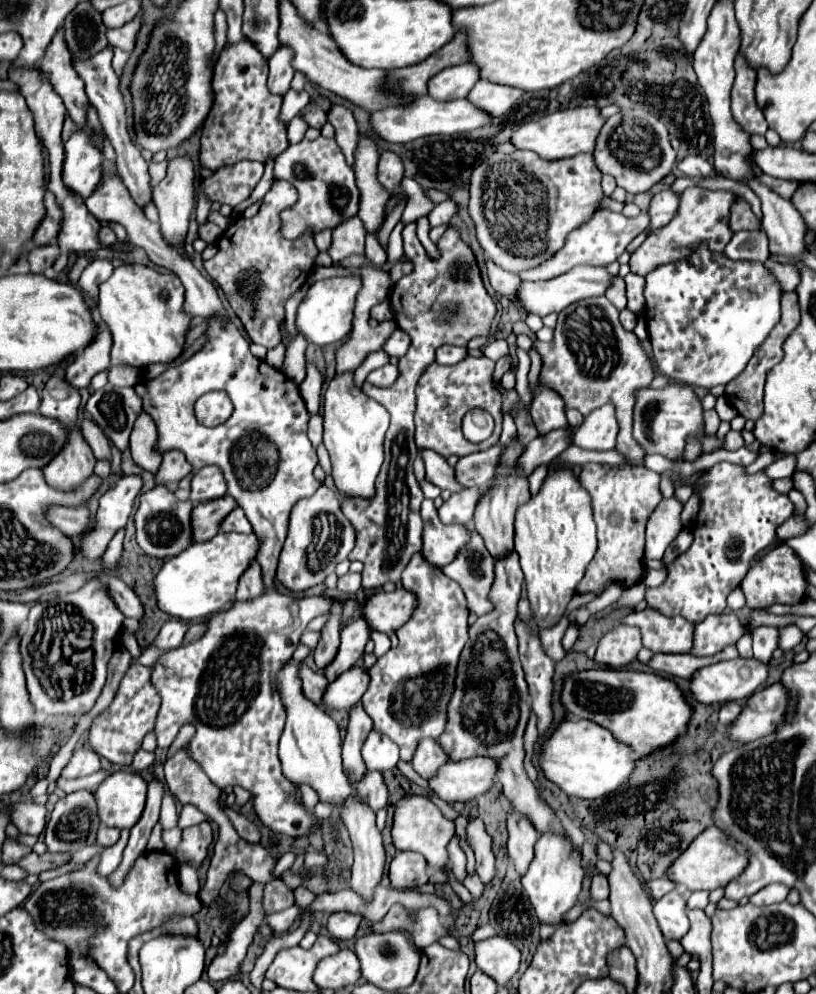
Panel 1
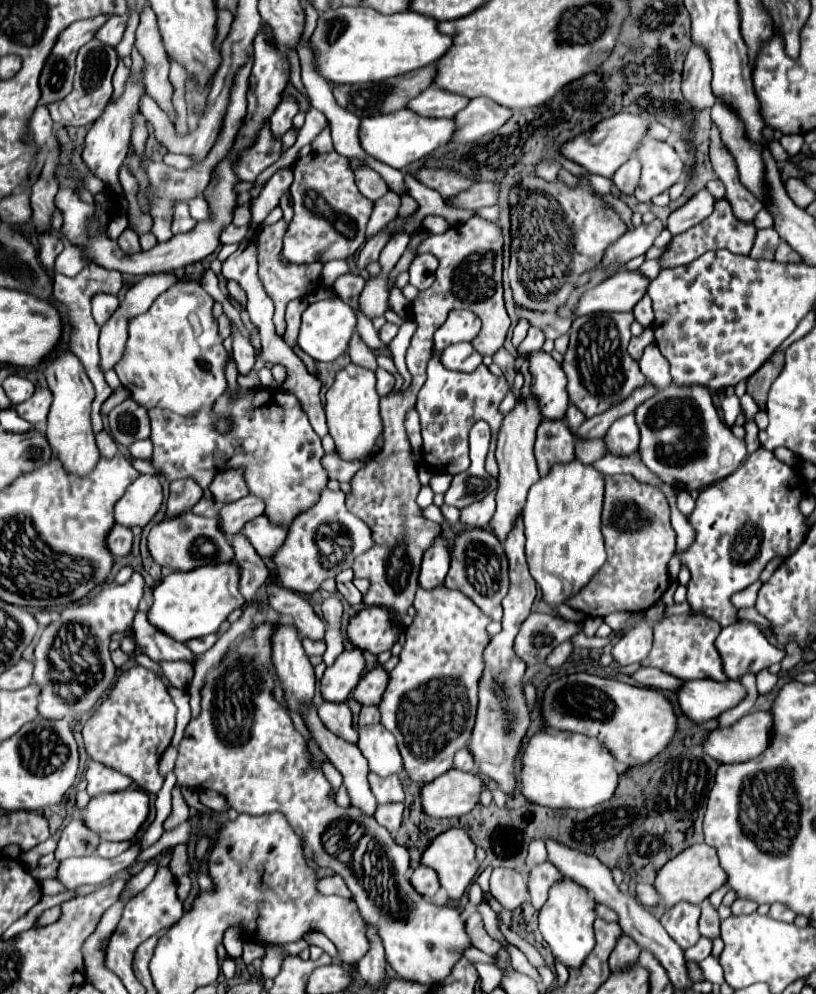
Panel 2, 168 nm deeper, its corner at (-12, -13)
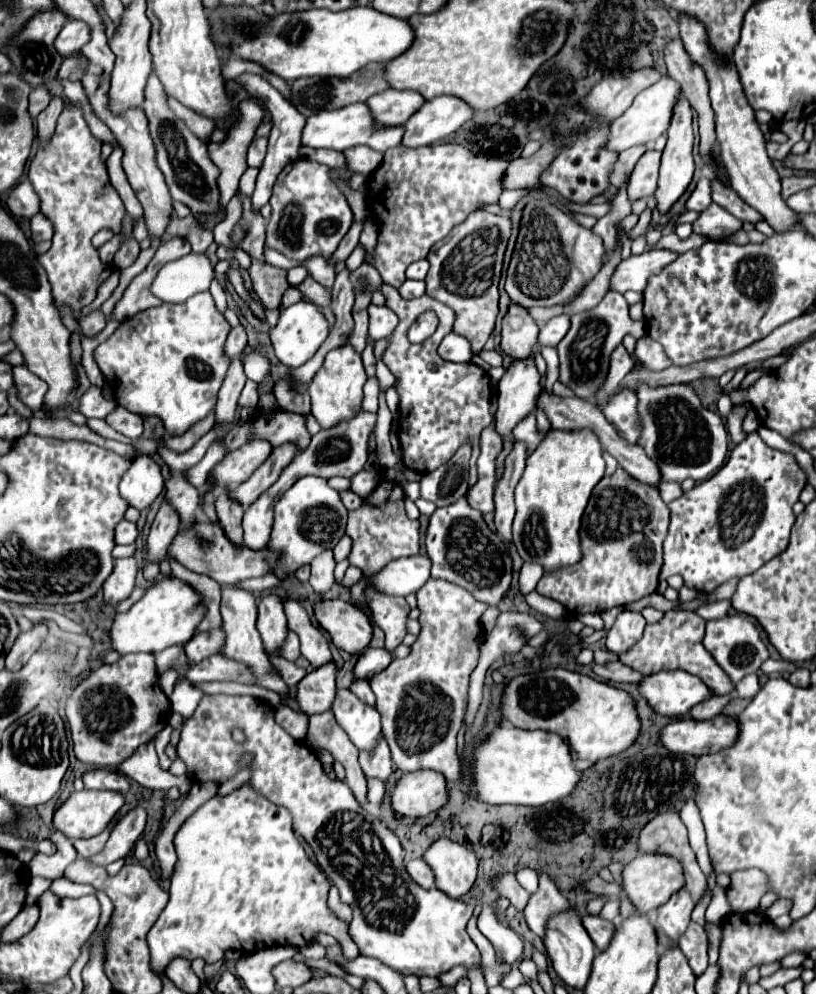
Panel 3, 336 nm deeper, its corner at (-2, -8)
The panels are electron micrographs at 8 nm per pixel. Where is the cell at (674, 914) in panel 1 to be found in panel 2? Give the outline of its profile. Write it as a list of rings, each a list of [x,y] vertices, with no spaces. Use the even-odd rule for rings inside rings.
[[[679,902],[677,906],[669,908],[663,918],[661,924],[667,930],[667,934],[683,948],[687,950],[689,946],[693,946],[699,940],[699,928],[697,928],[697,920],[699,920],[701,908],[697,904],[689,904],[689,902]]]

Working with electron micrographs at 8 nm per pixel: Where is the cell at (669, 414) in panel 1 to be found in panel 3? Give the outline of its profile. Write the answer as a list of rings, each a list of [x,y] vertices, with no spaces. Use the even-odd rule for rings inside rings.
[[[679,383],[655,389],[641,385],[637,397],[637,413],[641,419],[641,437],[637,445],[659,465],[661,481],[703,481],[719,471],[727,457],[727,431],[721,417],[701,405],[691,385]]]

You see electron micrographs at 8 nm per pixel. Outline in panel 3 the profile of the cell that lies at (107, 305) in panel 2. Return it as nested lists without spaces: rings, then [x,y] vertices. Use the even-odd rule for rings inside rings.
[[[95,309],[95,311],[87,313],[87,315],[79,321],[79,325],[81,325],[83,333],[85,333],[85,335],[89,335],[89,337],[97,335],[97,333],[105,327],[105,323],[107,323],[107,319],[105,319],[105,315],[103,315],[103,311],[101,311],[101,309]]]

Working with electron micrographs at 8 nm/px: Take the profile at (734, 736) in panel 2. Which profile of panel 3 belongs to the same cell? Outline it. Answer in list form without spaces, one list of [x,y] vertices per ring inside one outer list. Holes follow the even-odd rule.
[[[717,715],[709,721],[679,719],[669,723],[659,741],[673,753],[689,753],[695,757],[719,753],[735,743],[739,735],[739,723],[733,717]]]

